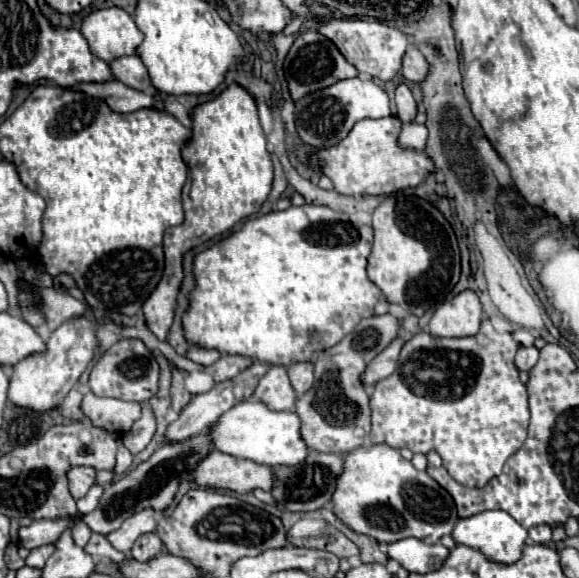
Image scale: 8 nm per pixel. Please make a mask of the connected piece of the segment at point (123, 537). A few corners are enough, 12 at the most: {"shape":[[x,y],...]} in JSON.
{"shape":[[155,512],[129,516],[107,536],[113,548],[129,554],[141,534],[155,532]]}

